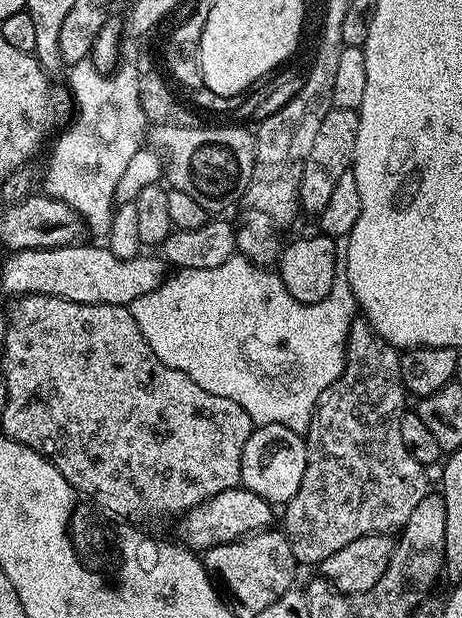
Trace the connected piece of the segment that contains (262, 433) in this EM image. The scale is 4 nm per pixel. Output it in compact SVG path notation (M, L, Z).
M282 424L256 426L250 440L246 440L246 448L242 448L240 481L244 489L262 496L267 502L286 504L294 496L294 492L298 492L302 476L306 476L307 459L308 443L305 435Z

